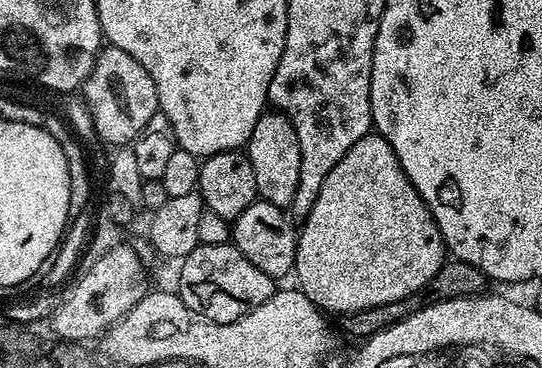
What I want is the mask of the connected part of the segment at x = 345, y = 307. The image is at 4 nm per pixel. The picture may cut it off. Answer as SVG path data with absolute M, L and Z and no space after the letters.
M377 134L360 138L360 142L332 166L328 178L324 178L324 186L320 186L320 194L316 194L312 210L301 224L293 275L298 276L297 287L326 314L349 314L407 300L413 292L420 291L448 260L446 243L442 241L430 207L416 186L412 186L408 174L404 174L390 143Z

